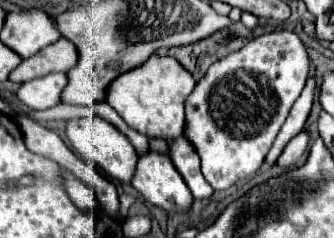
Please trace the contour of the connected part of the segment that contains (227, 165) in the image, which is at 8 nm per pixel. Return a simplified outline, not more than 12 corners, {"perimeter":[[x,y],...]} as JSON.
{"perimeter":[[274,31],[218,59],[184,137],[220,191],[256,175],[310,73]]}

